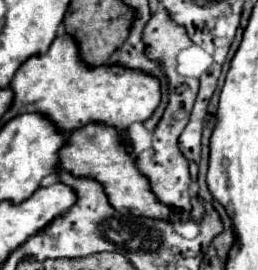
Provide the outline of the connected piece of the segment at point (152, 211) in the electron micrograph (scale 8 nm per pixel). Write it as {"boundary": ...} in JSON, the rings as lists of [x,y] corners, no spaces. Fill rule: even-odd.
{"boundary":[[[91,123],[73,131],[65,145],[59,149],[59,169],[69,171],[75,177],[89,177],[97,183],[103,183],[103,191],[107,191],[107,199],[111,207],[119,213],[131,213],[139,217],[153,217],[153,219],[167,219],[171,209],[159,203],[149,189],[147,177],[139,173],[135,167],[135,159],[125,151],[125,145],[119,139],[117,129]]]}

